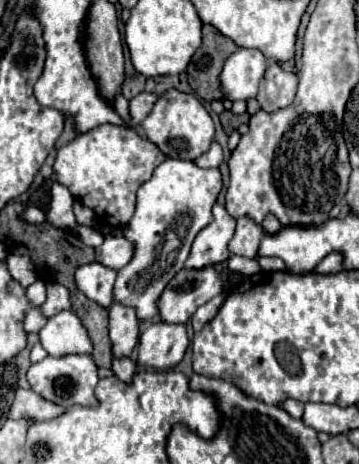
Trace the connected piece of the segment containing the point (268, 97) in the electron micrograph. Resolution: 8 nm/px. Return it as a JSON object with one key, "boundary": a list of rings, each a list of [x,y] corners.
{"boundary":[[[272,61],[262,77],[258,101],[266,111],[284,109],[294,101],[296,87],[298,87],[298,77],[294,73],[284,71],[276,61]]]}

